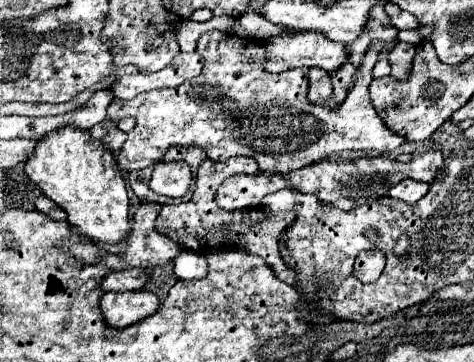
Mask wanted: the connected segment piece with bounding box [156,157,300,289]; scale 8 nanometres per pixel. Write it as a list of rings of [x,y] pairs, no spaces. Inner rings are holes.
[[[232,157],[224,163],[212,163],[206,159],[198,167],[196,175],[196,191],[192,193],[192,199],[188,203],[180,205],[162,205],[162,211],[156,219],[156,229],[162,235],[168,235],[186,251],[198,251],[198,253],[208,253],[208,251],[220,251],[220,249],[242,249],[248,255],[260,255],[268,261],[268,265],[276,271],[278,279],[288,283],[294,289],[300,289],[300,281],[296,279],[296,269],[286,265],[280,253],[280,241],[284,231],[294,223],[294,213],[296,211],[262,211],[262,209],[240,209],[240,211],[224,211],[216,205],[216,189],[222,185],[224,179],[232,175],[258,175],[258,167],[254,159],[250,157]],[[230,235],[240,235],[244,237],[246,245],[234,245]]]

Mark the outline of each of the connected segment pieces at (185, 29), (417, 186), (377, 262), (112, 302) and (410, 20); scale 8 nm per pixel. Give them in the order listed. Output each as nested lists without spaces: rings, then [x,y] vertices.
[[[191,20],[183,21],[183,25],[179,29],[179,33],[176,37],[180,50],[182,52],[194,52],[197,44],[197,40],[201,34],[208,31],[205,22],[195,22]]]
[[[404,179],[390,189],[390,197],[404,201],[404,203],[416,203],[426,193],[428,193],[428,185],[420,183],[420,181],[412,181],[412,179]]]
[[[362,251],[354,262],[354,275],[363,283],[376,281],[386,265],[386,257],[382,251]]]
[[[152,291],[104,293],[100,301],[104,321],[112,329],[126,329],[158,309],[158,297]]]
[[[392,3],[386,5],[386,13],[392,17],[392,23],[398,25],[398,29],[420,29],[420,23],[416,21],[414,15],[398,9],[398,7],[392,5]]]

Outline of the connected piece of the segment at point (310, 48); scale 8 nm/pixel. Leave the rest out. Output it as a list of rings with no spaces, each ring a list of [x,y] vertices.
[[[294,31],[288,35],[276,35],[270,37],[266,41],[266,71],[270,73],[282,73],[286,69],[294,69],[300,65],[308,65],[308,67],[320,67],[328,73],[336,71],[340,65],[346,63],[346,45],[344,43],[334,43],[330,39],[326,39],[322,33],[318,31]]]

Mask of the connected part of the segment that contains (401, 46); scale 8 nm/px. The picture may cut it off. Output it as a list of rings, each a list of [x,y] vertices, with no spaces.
[[[398,41],[388,55],[388,61],[392,67],[390,77],[400,79],[400,81],[408,79],[408,75],[412,73],[412,59],[414,59],[414,45]]]

